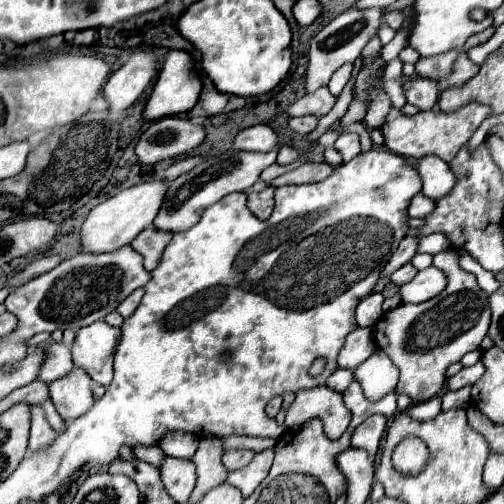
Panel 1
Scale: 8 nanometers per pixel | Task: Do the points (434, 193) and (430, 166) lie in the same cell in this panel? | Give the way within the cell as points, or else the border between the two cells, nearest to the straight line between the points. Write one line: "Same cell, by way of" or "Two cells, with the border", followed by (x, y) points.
Same cell, by way of (439, 180)

